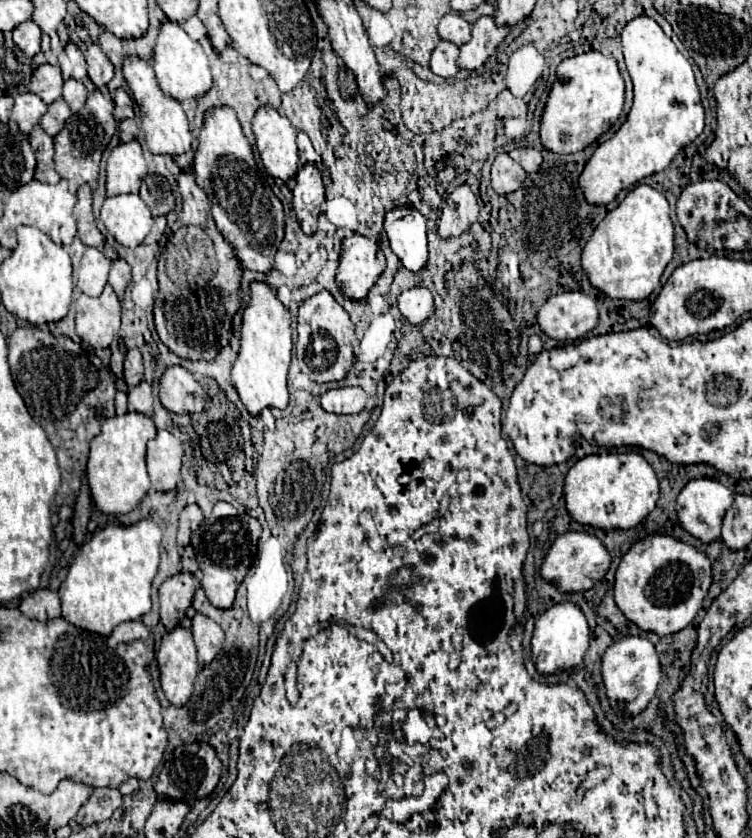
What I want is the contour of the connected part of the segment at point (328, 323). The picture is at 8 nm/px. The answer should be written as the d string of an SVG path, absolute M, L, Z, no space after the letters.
M319 291L317 295L303 301L299 307L299 323L297 323L297 361L305 375L315 383L327 381L343 381L353 365L353 339L355 325L351 323L347 311L333 299L329 291Z

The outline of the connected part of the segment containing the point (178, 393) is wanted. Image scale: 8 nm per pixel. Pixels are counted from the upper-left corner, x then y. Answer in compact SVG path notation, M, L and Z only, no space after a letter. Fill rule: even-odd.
M167 367L159 381L159 399L165 409L173 413L203 411L203 389L183 367Z

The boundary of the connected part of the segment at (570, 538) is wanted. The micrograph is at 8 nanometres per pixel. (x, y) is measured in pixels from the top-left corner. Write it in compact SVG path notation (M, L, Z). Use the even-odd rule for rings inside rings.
M571 531L555 539L541 565L541 575L545 581L553 583L559 591L587 591L605 577L609 565L611 565L609 551L605 549L599 537L589 535L585 531Z

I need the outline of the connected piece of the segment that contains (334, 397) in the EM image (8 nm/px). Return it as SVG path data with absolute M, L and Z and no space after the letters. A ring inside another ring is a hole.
M343 387L321 395L321 407L327 413L337 413L337 415L361 413L365 409L365 403L367 403L367 393L361 387Z

